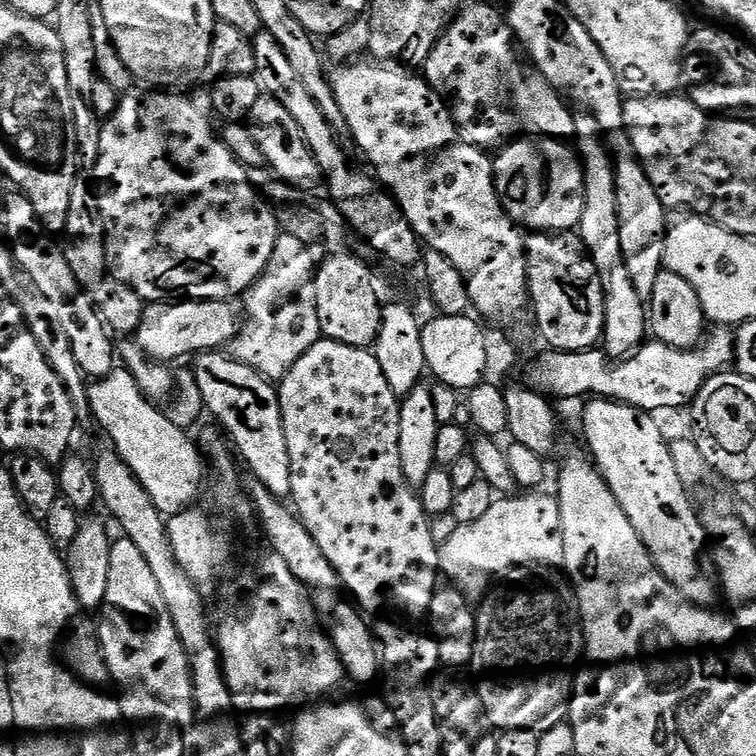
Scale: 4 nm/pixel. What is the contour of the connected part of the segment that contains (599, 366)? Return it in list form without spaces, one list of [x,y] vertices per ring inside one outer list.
[[[716,326],[707,333],[703,343],[695,348],[671,348],[665,344],[645,342],[633,355],[613,363],[616,364],[613,368],[608,368],[609,361],[600,350],[544,350],[529,368],[526,384],[528,388],[557,401],[576,400],[579,396],[589,395],[588,397],[603,398],[618,404],[629,404],[642,412],[660,414],[663,408],[691,405],[700,387],[711,376],[725,371],[735,359],[736,338],[733,329],[728,326]]]

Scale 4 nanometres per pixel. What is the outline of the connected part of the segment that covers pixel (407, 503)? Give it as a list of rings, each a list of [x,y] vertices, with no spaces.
[[[321,338],[294,362],[283,380],[279,381],[278,391],[282,410],[282,426],[290,454],[290,490],[292,491],[290,504],[295,515],[299,516],[300,521],[304,523],[310,538],[314,538],[314,542],[318,544],[318,550],[322,550],[326,562],[330,562],[330,566],[334,566],[334,570],[339,574],[343,591],[365,613],[376,612],[379,608],[384,608],[389,604],[390,607],[401,608],[402,611],[409,612],[412,616],[423,617],[427,613],[432,595],[435,594],[438,587],[436,576],[438,577],[440,567],[440,549],[438,540],[432,537],[432,528],[428,525],[430,517],[425,512],[419,495],[409,487],[402,474],[402,458],[398,454],[401,401],[394,390],[390,388],[390,383],[386,382],[386,378],[383,377],[378,358],[375,357],[372,350],[367,348],[355,348],[352,345],[344,345],[340,341]]]

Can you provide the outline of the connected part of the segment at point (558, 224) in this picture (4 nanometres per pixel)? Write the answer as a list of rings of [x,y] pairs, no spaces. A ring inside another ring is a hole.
[[[528,138],[499,149],[492,165],[496,193],[508,217],[521,229],[536,234],[564,234],[575,229],[584,205],[584,169],[567,143],[551,138]]]

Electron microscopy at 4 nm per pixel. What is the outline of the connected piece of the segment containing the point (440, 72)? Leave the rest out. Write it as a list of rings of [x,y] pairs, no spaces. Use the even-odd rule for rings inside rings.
[[[471,4],[461,8],[449,20],[448,26],[438,38],[434,50],[430,50],[426,62],[422,65],[422,75],[428,81],[428,85],[448,105],[460,137],[467,144],[472,144],[481,150],[496,150],[505,142],[511,141],[513,139],[512,131],[518,128],[517,117],[514,115],[513,109],[506,103],[506,84],[504,88],[504,71],[507,70],[508,63],[512,60],[514,44],[510,39],[510,29],[505,17],[501,13],[499,16],[488,4]]]

